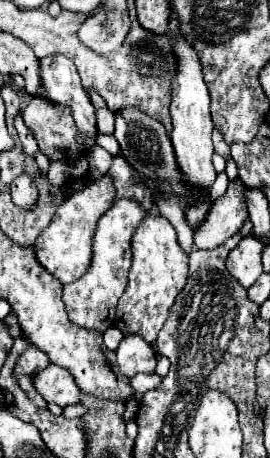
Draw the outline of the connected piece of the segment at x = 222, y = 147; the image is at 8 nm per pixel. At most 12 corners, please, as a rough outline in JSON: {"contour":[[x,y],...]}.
{"contour":[[213,129],[214,151],[231,159],[230,146],[217,129]]}

